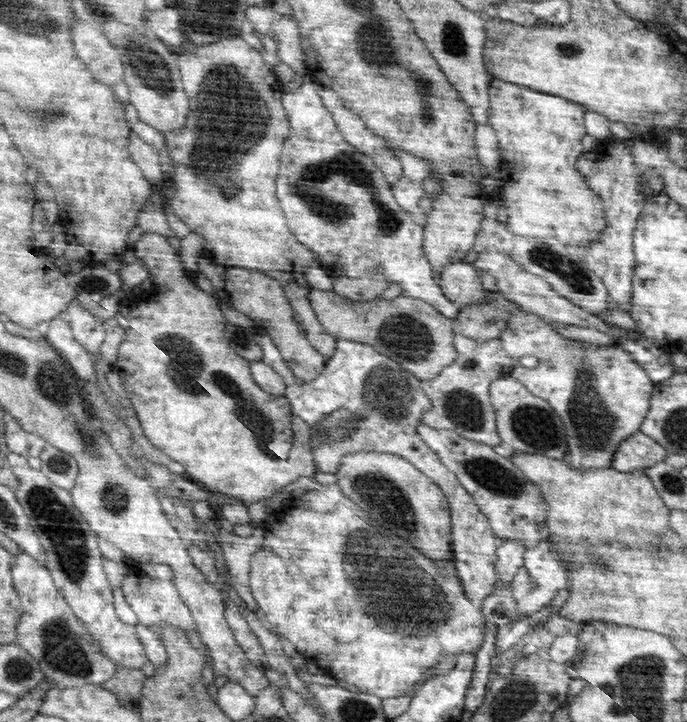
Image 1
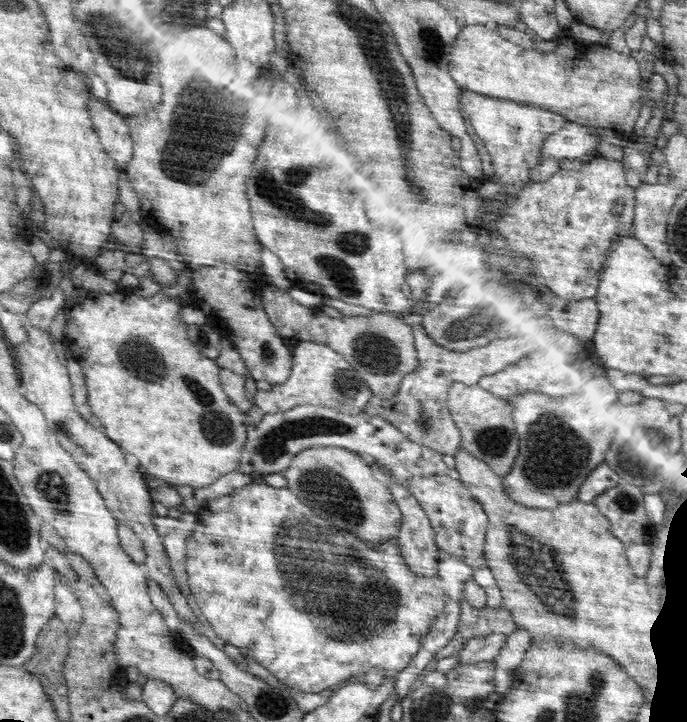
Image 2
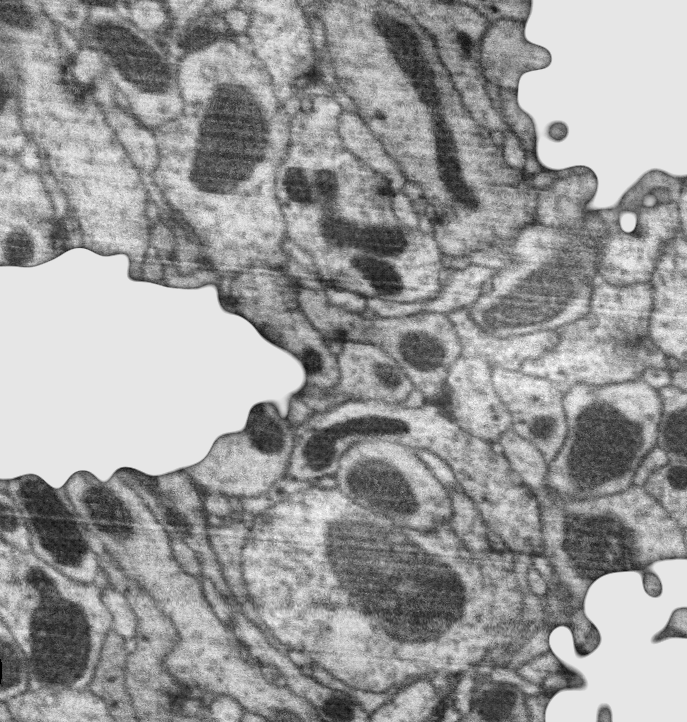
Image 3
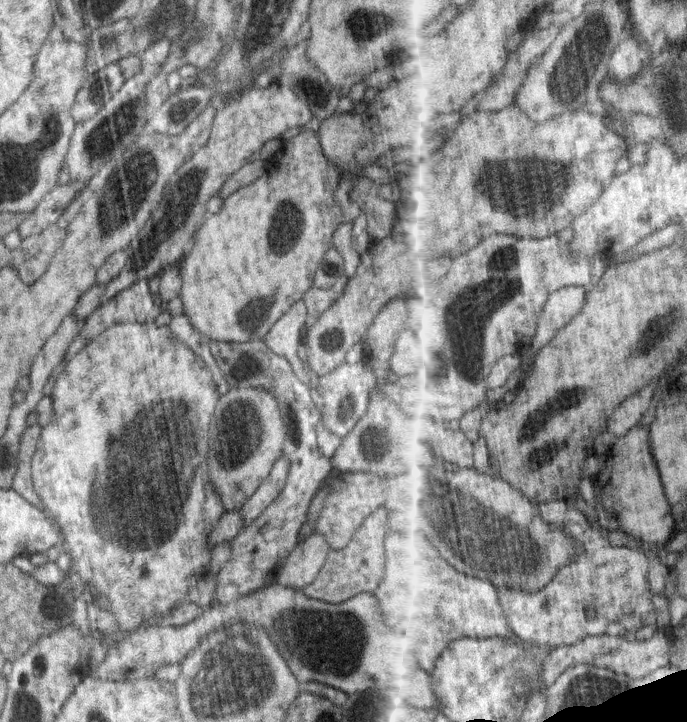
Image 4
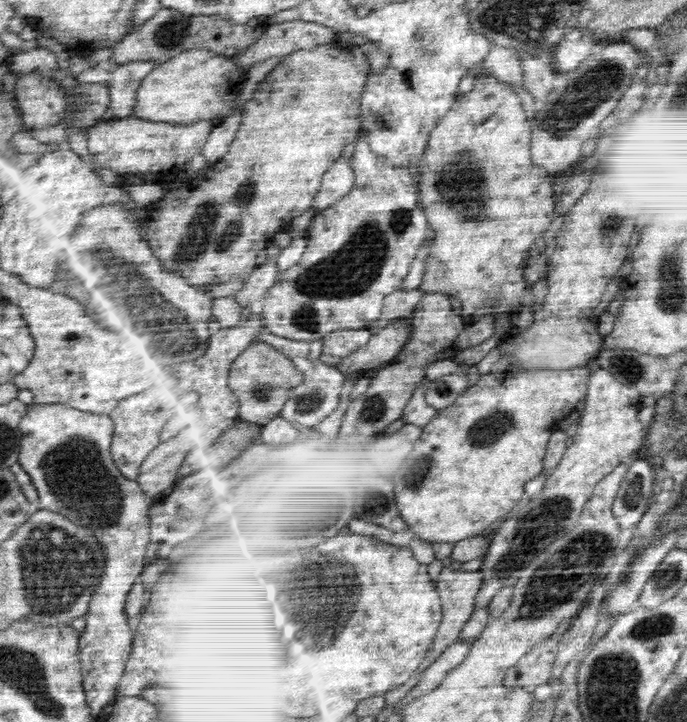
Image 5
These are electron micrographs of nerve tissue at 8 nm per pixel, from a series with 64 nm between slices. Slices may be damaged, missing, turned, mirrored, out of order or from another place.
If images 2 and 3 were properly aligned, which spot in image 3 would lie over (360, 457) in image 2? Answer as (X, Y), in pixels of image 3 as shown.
(411, 453)

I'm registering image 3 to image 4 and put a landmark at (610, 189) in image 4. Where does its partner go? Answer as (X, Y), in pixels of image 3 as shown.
(258, 60)

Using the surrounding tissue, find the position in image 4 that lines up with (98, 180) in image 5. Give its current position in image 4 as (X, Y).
(616, 542)

